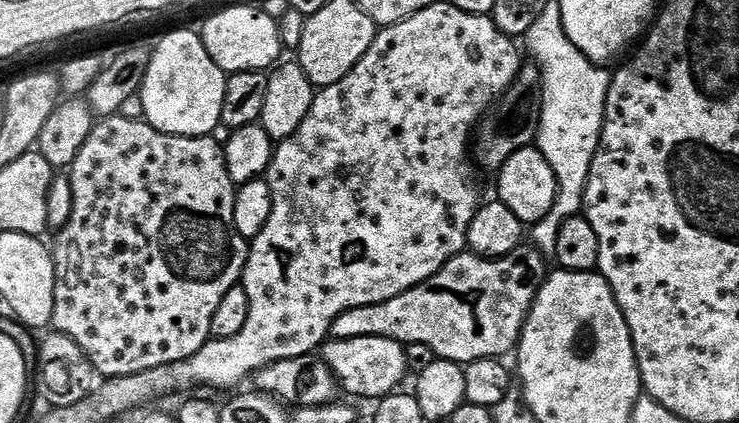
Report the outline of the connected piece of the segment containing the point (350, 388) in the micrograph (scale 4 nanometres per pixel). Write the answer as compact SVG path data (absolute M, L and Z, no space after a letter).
M329 338L322 345L322 359L336 375L336 383L352 396L361 396L364 400L379 401L393 395L401 387L404 376L409 375L405 345L390 338Z

